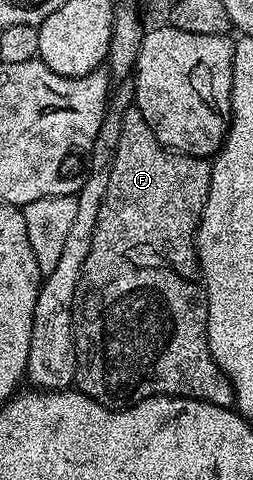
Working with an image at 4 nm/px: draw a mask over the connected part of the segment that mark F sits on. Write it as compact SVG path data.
M135 107L126 110L118 139L118 151L114 155L114 167L110 171L110 187L106 187L106 195L98 211L98 223L94 227L94 243L90 243L90 255L86 255L86 263L82 267L76 288L76 302L72 304L72 322L76 340L74 385L79 392L85 393L90 399L94 399L107 409L126 409L129 405L137 405L142 399L158 396L189 397L227 409L235 406L234 387L227 375L218 367L208 346L208 297L204 293L204 282L200 276L200 262L196 260L196 228L200 226L200 216L206 207L211 174L211 164L205 158L191 157L185 153L176 153L173 149L167 149L165 145L158 143L146 119L142 119L142 111L138 111Z

